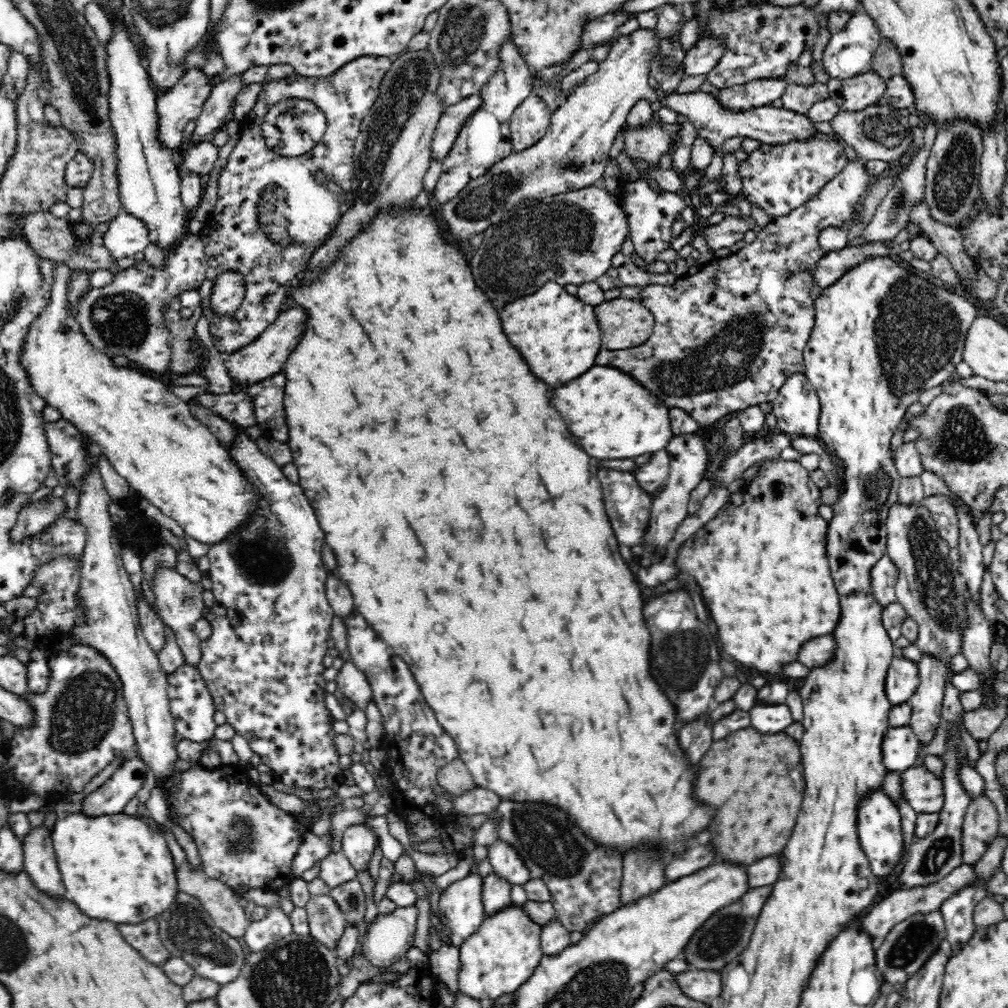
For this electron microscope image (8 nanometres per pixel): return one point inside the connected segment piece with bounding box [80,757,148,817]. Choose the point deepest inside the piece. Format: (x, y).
(111, 798)

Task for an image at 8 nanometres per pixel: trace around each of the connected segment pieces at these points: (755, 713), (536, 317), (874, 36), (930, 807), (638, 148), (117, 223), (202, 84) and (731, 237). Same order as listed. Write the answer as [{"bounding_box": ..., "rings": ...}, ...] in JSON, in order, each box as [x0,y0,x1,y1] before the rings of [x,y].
[{"bounding_box":[749,703,794,734],"rings":[[[756,703],[749,710],[751,725],[762,734],[782,732],[786,726],[794,722],[790,707],[786,703],[768,704]]]},{"bounding_box":[500,280,602,388],"rings":[[[552,280],[534,296],[524,296],[506,304],[500,318],[506,336],[510,336],[514,348],[526,356],[530,370],[552,388],[558,388],[590,370],[600,352],[602,334],[595,308],[568,294],[561,284]]]},{"bounding_box":[822,12,882,79],"rings":[[[856,12],[846,23],[844,30],[833,34],[823,52],[822,63],[830,78],[849,79],[871,70],[879,42],[882,39],[874,19],[868,13]]]},{"bounding_box":[901,764,944,814],"rings":[[[916,764],[901,773],[902,797],[920,814],[938,813],[944,805],[943,780],[924,765]]]},{"bounding_box":[620,116,670,168],"rings":[[[656,116],[642,128],[632,128],[626,124],[620,134],[623,136],[625,150],[632,162],[636,158],[648,162],[655,168],[660,168],[658,162],[662,154],[669,153],[670,135],[666,132],[666,125],[660,122]]]},{"bounding_box":[103,210,150,261],"rings":[[[124,210],[110,221],[108,230],[103,236],[103,245],[116,261],[127,256],[141,256],[148,244],[150,244],[150,239],[148,238],[148,230],[146,230],[144,223]]]},{"bounding_box":[157,70,218,148],"rings":[[[187,70],[180,80],[162,95],[157,95],[158,132],[157,139],[162,148],[179,148],[184,140],[184,128],[190,120],[202,112],[204,101],[210,96],[218,78],[208,78],[203,70]]]},{"bounding_box":[696,215,757,252],"rings":[[[726,215],[718,224],[705,225],[696,234],[702,234],[707,240],[708,248],[715,252],[720,248],[728,248],[740,242],[748,230],[757,230],[751,217],[744,219],[741,216]]]}]

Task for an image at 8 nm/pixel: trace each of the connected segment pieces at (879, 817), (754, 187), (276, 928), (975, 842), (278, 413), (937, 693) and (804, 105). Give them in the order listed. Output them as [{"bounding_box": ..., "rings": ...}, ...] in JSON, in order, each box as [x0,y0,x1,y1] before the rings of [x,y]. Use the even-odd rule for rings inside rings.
[{"bounding_box":[858,788,903,878],"rings":[[[883,788],[876,790],[876,792],[870,792],[861,798],[861,803],[858,804],[858,836],[861,847],[867,856],[867,859],[870,863],[870,868],[872,869],[873,874],[878,878],[886,878],[892,876],[892,874],[899,874],[896,872],[896,866],[902,858],[903,852],[903,832],[901,829],[901,815],[897,804],[895,804],[890,796],[886,795],[886,792]]]},{"bounding_box":[738,132,849,220],"rings":[[[817,132],[809,139],[790,142],[762,144],[750,154],[740,154],[738,174],[742,179],[740,194],[751,204],[760,206],[772,220],[786,216],[795,208],[810,200],[828,184],[849,161],[844,148],[831,135]]]},{"bounding_box":[244,907,293,955],"rings":[[[266,907],[266,916],[262,920],[250,921],[244,933],[247,955],[264,950],[266,946],[288,936],[293,932],[289,915],[281,908]]]},{"bounding_box":[962,795,1000,865],"rings":[[[987,795],[971,799],[962,826],[962,860],[971,865],[982,858],[998,836],[1000,814]]]},{"bounding_box":[238,371,288,443],"rings":[[[280,371],[260,383],[238,389],[250,395],[257,420],[255,425],[261,428],[263,436],[286,443],[288,427],[283,404],[284,386],[286,373]]]},{"bounding_box":[907,653,948,745],"rings":[[[922,653],[921,660],[917,662],[917,667],[919,668],[920,684],[917,691],[907,700],[907,703],[912,707],[910,726],[922,745],[928,745],[934,739],[933,736],[938,724],[943,721],[941,710],[944,698],[944,682],[946,682],[948,669],[946,669],[946,663],[940,657],[926,655],[926,653]]]},{"bounding_box":[781,82,829,115],"rings":[[[788,82],[784,94],[781,96],[783,107],[798,114],[806,115],[810,106],[829,98],[827,84],[814,83],[799,85]]]}]

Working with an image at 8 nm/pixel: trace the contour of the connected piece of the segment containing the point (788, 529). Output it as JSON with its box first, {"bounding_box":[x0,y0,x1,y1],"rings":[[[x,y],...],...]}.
{"bounding_box":[676,460,841,678],"rings":[[[764,460],[760,463],[758,474],[743,487],[744,503],[736,506],[731,502],[724,504],[720,512],[702,528],[695,532],[691,538],[688,538],[676,552],[676,562],[680,564],[680,570],[686,570],[690,576],[696,578],[702,598],[706,602],[706,608],[712,616],[712,620],[716,622],[718,628],[718,636],[720,636],[720,644],[722,650],[726,654],[730,654],[734,660],[742,662],[744,666],[756,668],[759,672],[775,674],[777,678],[782,674],[782,664],[796,660],[798,648],[816,636],[830,635],[841,619],[841,606],[839,603],[839,594],[834,584],[833,576],[829,567],[826,546],[828,544],[828,527],[829,522],[822,519],[818,514],[818,506],[822,504],[820,501],[821,489],[810,479],[811,462],[807,460]]]}

